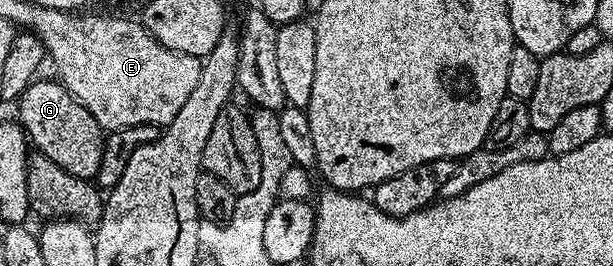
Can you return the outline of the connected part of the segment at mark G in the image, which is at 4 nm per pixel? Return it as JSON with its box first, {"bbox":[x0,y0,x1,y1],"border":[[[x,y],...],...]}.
{"bbox":[16,78,106,181],"border":[[[38,78],[27,86],[27,90],[16,101],[16,119],[32,147],[46,156],[55,166],[63,166],[67,174],[75,174],[80,180],[92,181],[103,162],[106,133],[95,122],[91,110],[77,101],[56,79]]]}

